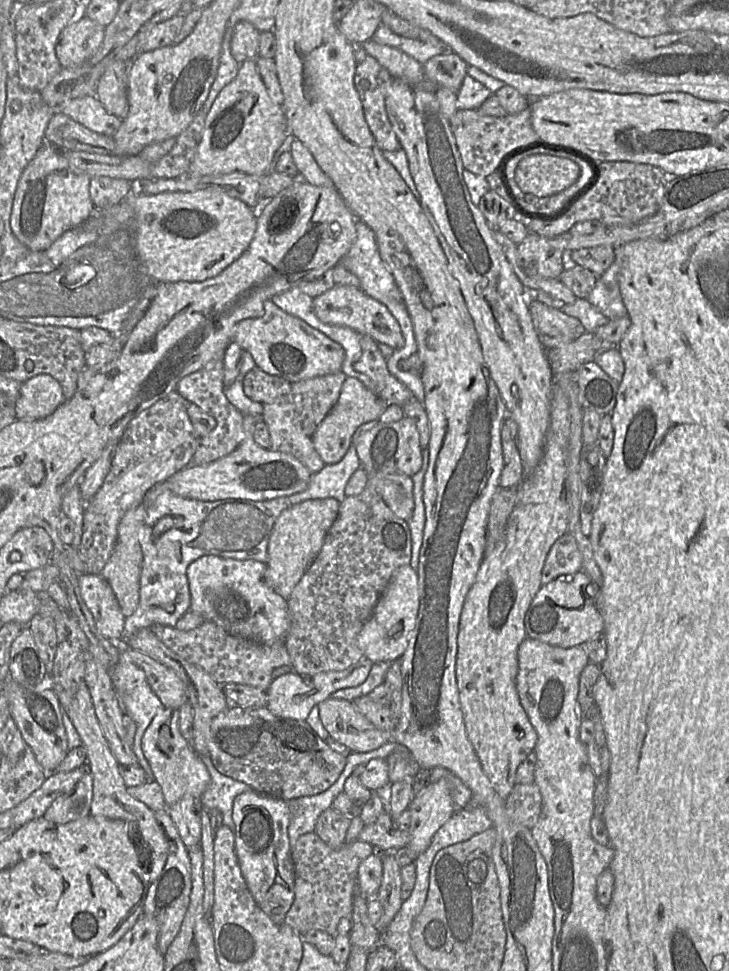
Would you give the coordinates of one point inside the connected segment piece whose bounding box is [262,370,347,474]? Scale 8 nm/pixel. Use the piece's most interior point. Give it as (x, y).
(291, 419)

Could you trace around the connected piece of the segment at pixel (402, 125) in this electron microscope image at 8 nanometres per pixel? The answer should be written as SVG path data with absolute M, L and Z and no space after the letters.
M398 77L387 82L385 109L400 147L407 154L409 170L418 192L421 206L437 236L448 260L449 270L459 282L469 314L473 320L484 362L505 403L508 417L518 424L517 446L523 468L531 474L544 452L546 433L550 424L551 397L554 388L553 373L534 328L529 311L529 291L515 274L499 244L494 240L492 228L471 200L464 180L464 166L451 130L449 120L442 114L435 95L412 87Z

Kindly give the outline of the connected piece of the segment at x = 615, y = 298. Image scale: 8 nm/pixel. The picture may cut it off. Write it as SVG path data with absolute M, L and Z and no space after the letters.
M616 251L616 260L603 275L597 277L593 290L586 298L609 320L627 315L618 283L619 271L618 252Z

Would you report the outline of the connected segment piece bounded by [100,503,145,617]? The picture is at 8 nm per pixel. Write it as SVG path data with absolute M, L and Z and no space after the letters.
M142 503L124 513L117 526L117 534L111 555L100 572L111 586L120 610L125 617L134 613L139 604L139 578L142 563L142 551L139 545L139 531L145 521L145 511Z

